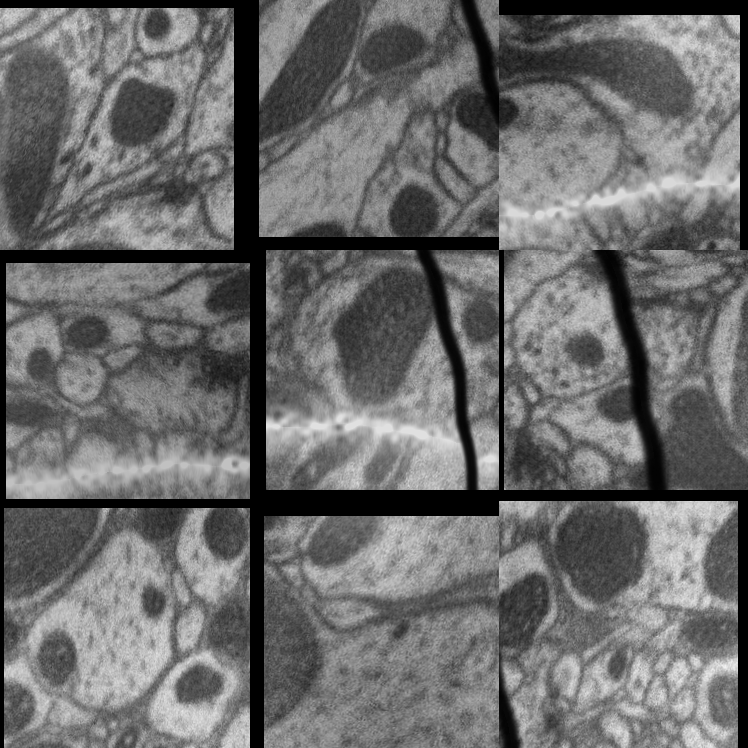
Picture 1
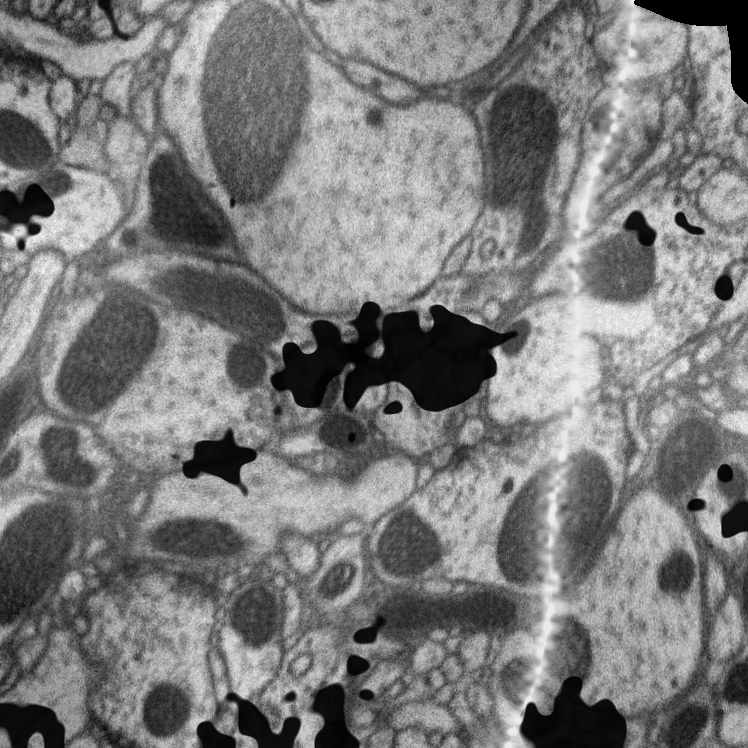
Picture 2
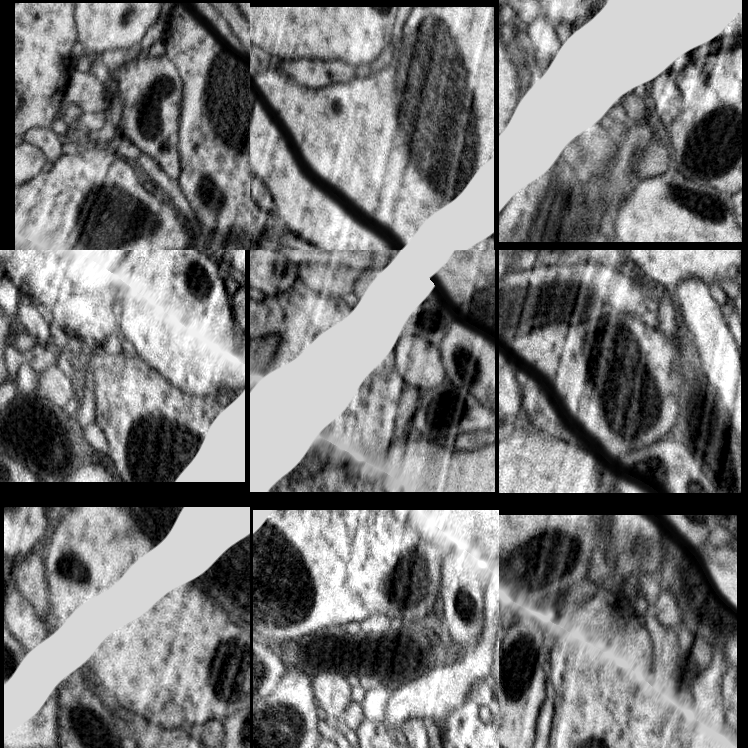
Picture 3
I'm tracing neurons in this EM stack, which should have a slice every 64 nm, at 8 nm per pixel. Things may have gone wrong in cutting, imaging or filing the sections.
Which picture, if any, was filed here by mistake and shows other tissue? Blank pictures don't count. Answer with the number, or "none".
none

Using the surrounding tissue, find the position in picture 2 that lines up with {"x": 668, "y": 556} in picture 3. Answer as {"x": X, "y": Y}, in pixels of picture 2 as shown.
{"x": 65, "y": 534}

